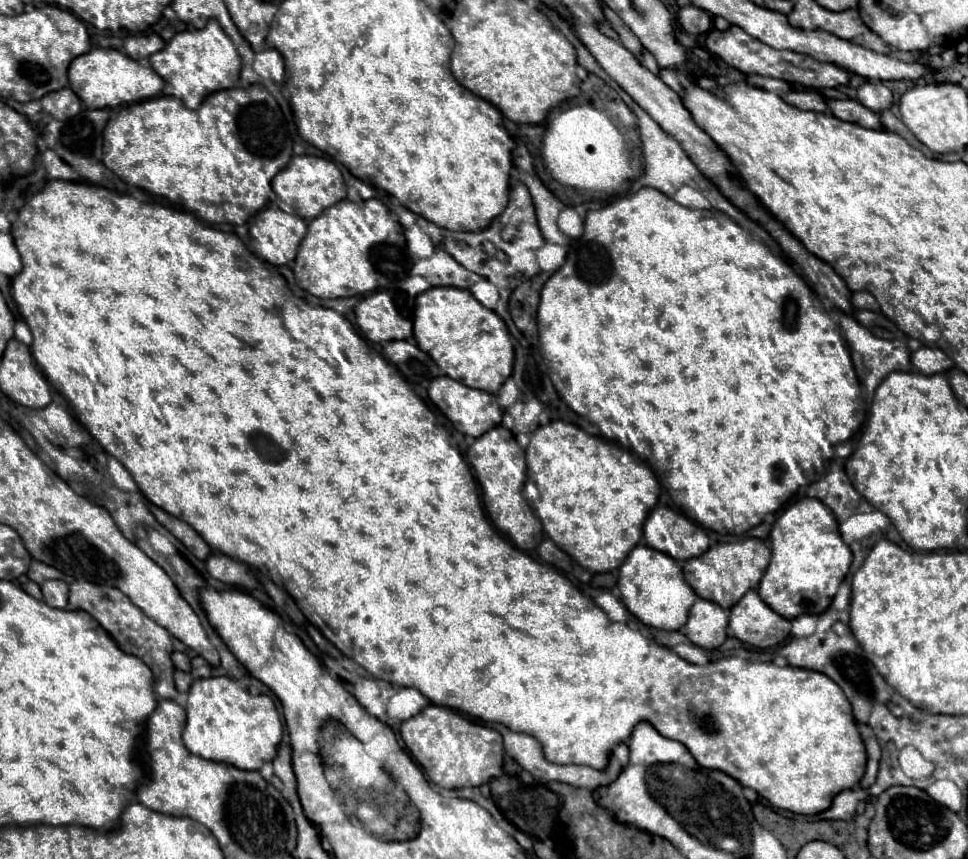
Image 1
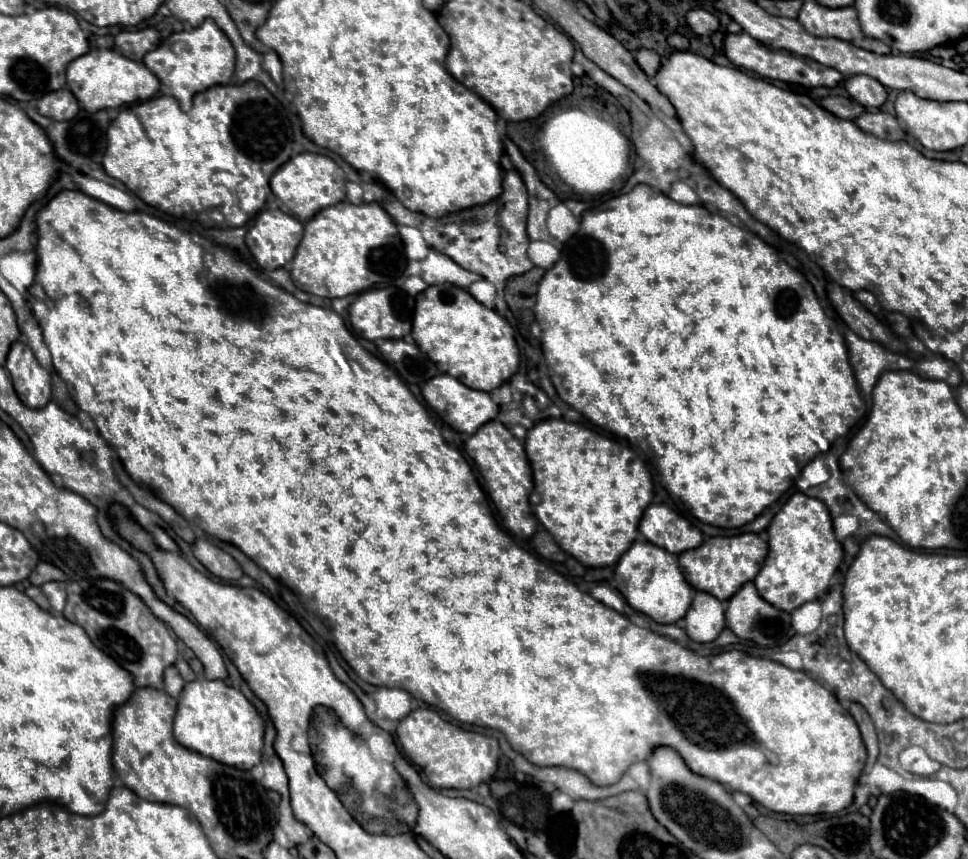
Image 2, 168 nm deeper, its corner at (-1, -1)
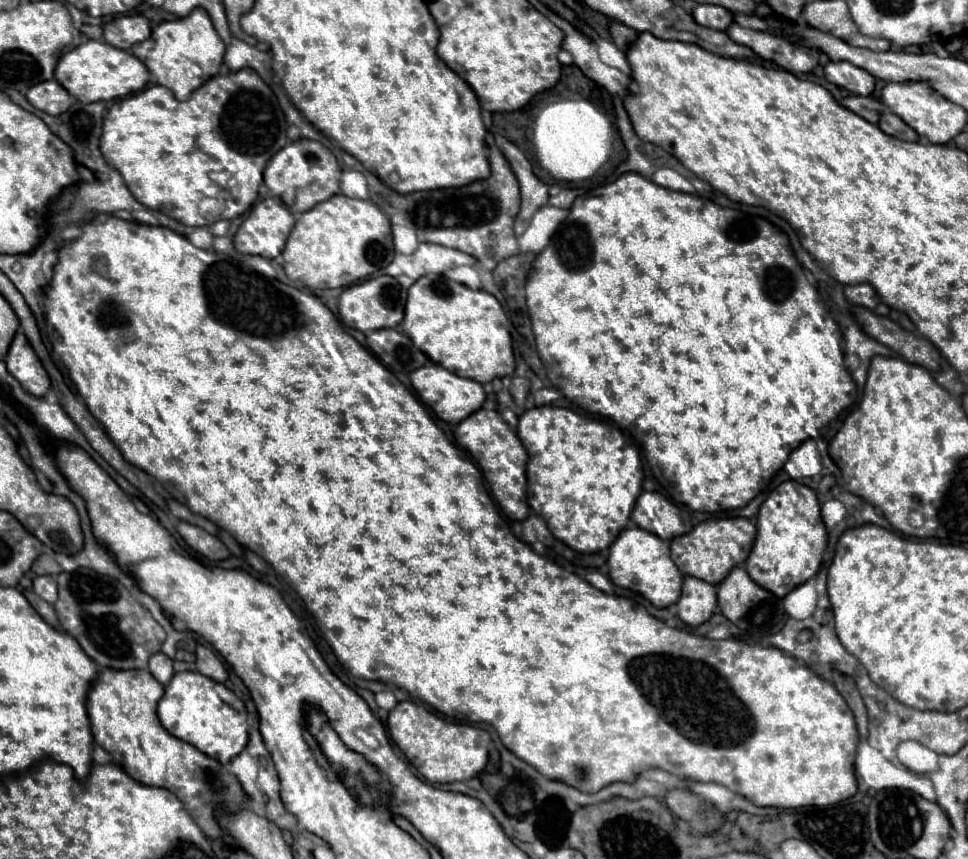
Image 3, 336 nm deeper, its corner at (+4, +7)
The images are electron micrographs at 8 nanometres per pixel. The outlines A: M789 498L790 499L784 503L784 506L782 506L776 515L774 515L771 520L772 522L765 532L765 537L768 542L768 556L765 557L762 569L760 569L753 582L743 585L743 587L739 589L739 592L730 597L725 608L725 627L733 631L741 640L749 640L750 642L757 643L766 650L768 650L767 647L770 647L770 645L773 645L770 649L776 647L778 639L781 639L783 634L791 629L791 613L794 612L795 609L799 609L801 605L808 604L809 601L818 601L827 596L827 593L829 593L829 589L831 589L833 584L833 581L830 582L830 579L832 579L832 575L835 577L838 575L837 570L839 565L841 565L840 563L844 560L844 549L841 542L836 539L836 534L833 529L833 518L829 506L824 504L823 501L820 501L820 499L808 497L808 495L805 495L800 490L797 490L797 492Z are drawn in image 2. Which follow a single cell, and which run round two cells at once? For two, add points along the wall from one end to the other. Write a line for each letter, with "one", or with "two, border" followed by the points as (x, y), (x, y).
A: two, border (753, 581), (755, 589), (765, 600), (790, 614)

